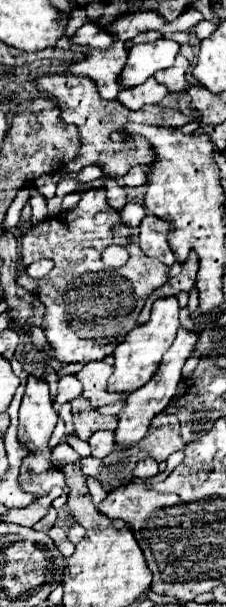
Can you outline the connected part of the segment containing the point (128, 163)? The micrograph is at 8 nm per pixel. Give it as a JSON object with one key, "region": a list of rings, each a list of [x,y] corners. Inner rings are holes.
{"region":[[[44,75],[44,77],[38,79],[38,89],[46,91],[48,95],[52,95],[58,101],[58,107],[62,111],[62,119],[66,123],[74,123],[80,131],[80,137],[82,137],[80,153],[66,165],[68,167],[66,173],[78,173],[82,167],[98,165],[98,167],[102,167],[102,171],[106,175],[122,177],[136,165],[148,167],[148,165],[152,165],[152,159],[156,159],[156,155],[152,153],[152,145],[148,145],[148,141],[144,141],[144,139],[130,139],[124,133],[124,125],[132,121],[132,123],[162,125],[162,127],[182,127],[182,125],[196,119],[194,115],[182,115],[178,109],[164,107],[164,105],[144,105],[140,111],[130,111],[124,105],[120,105],[118,101],[104,101],[98,95],[96,83],[88,77]],[[112,133],[118,133],[124,139],[122,141],[112,141],[110,139]]]}

